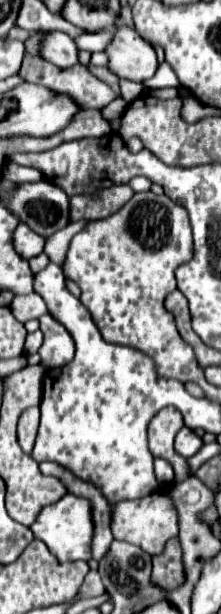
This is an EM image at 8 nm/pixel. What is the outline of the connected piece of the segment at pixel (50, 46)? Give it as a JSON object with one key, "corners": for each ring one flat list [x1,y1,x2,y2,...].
{"corners":[[50,32,46,42,42,42,42,58,58,68,72,68,78,64,78,48,68,34]]}

